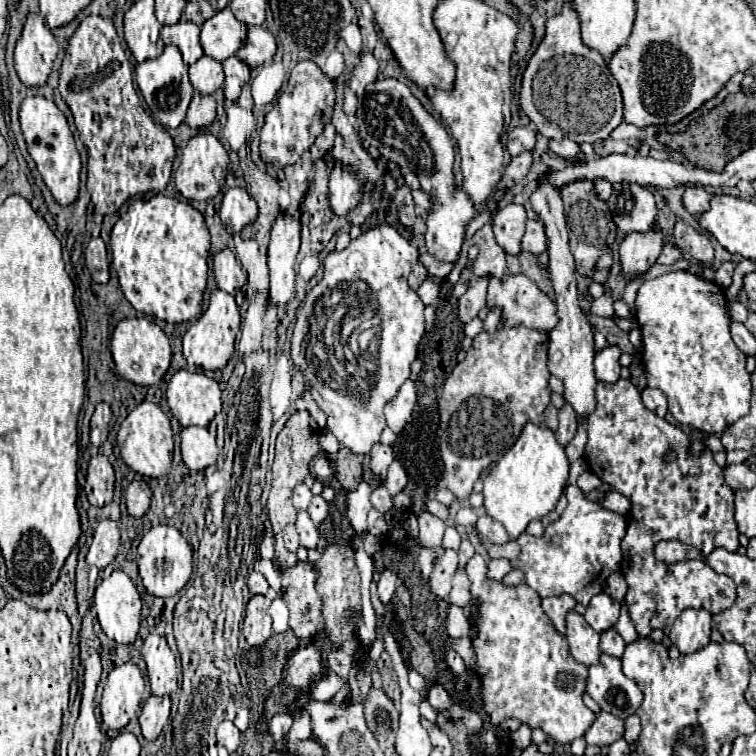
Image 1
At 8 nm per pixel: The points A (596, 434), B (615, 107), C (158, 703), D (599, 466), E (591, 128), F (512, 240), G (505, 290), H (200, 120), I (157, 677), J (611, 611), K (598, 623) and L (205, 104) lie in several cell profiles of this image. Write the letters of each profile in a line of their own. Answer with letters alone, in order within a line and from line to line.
A D
B E
C
F
G
H L
I
J K

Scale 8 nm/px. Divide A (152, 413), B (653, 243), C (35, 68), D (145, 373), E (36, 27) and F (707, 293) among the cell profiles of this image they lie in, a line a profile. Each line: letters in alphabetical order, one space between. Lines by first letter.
A
B
C E
D
F

